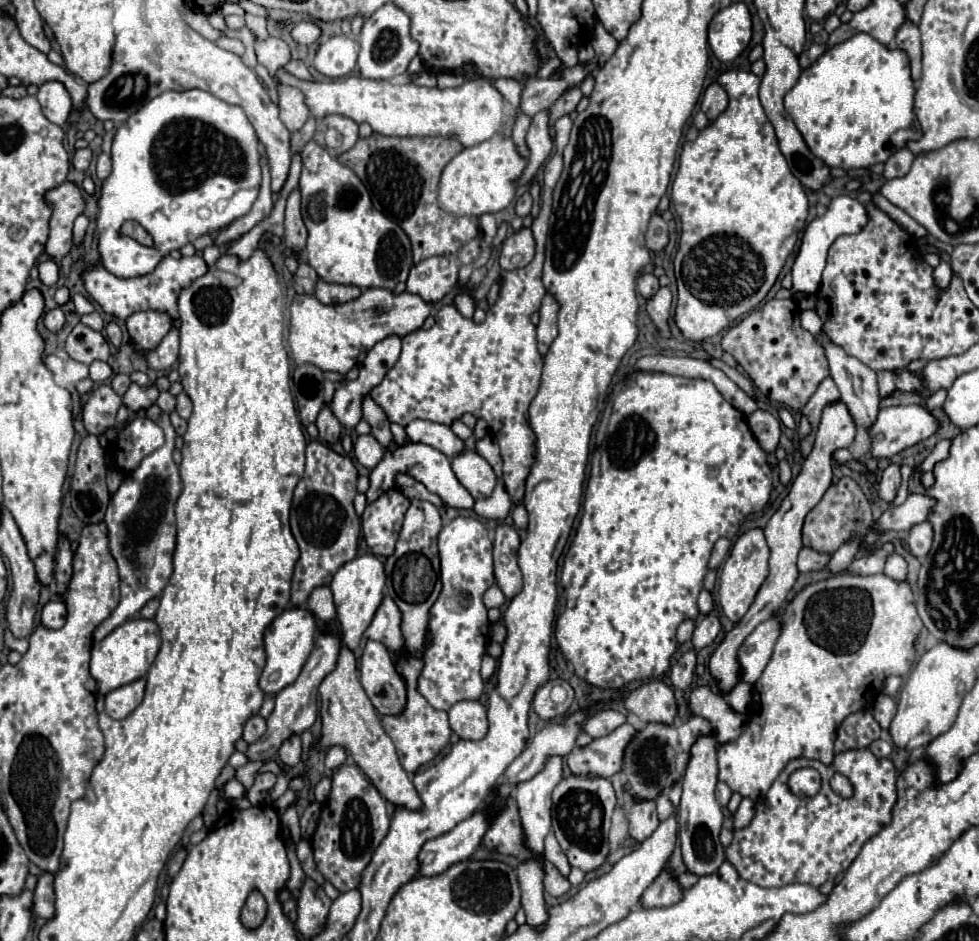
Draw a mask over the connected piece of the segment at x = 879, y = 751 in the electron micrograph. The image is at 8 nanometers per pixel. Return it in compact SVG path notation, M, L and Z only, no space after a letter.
M877 738L877 740L873 740L871 742L871 746L869 746L869 750L877 756L877 758L889 758L891 756L891 744L889 742L885 742L883 738Z

